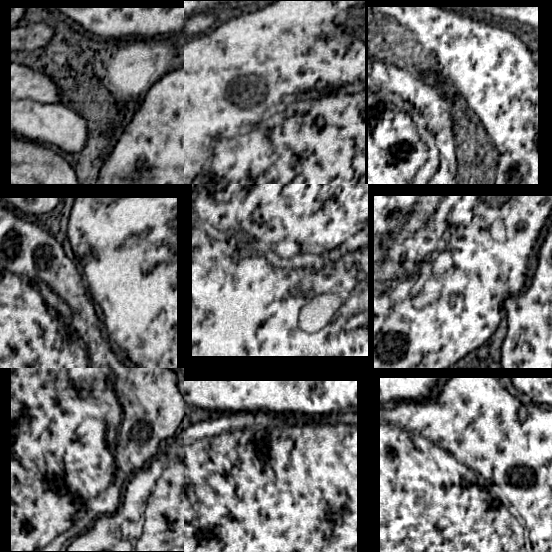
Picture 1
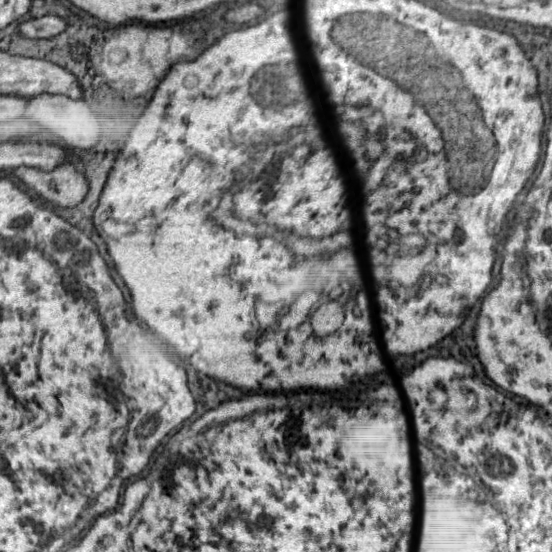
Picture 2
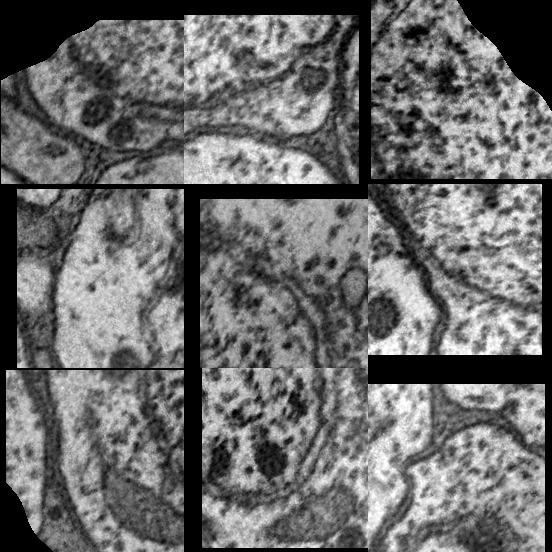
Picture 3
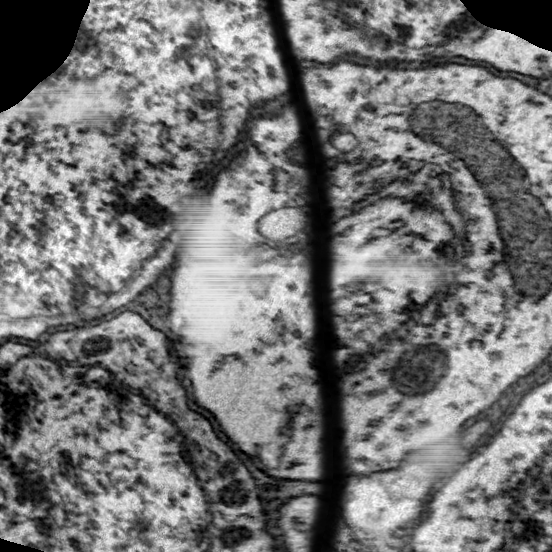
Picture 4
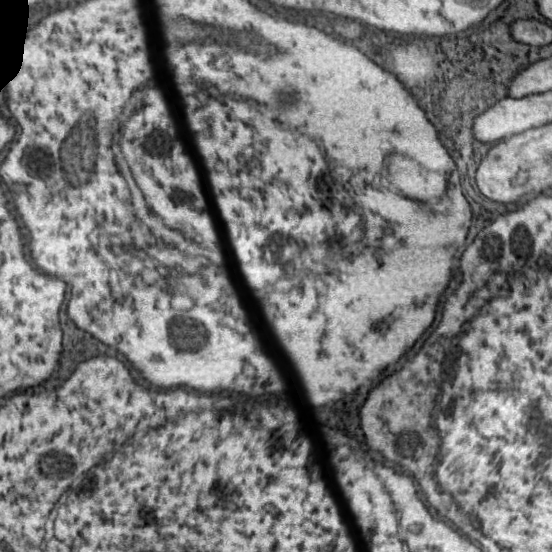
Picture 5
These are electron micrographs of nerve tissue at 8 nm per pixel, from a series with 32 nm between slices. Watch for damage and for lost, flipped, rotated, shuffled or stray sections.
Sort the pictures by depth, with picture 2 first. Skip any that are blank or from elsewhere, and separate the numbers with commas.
2, 4, 1, 3, 5

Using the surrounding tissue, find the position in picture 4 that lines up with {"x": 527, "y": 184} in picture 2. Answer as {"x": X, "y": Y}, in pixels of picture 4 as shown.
{"x": 446, "y": 66}

